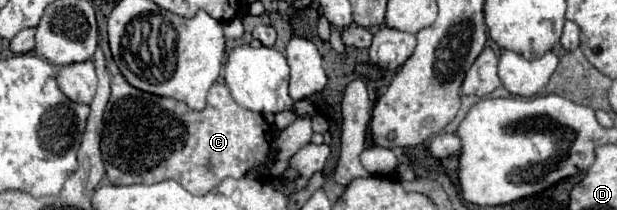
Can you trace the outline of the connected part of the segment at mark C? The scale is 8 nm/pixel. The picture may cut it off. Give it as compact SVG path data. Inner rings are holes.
M116 74L100 148L106 176L116 186L176 180L192 194L206 194L222 178L242 178L250 168L270 162L270 126L260 114L238 106L222 82L210 88L206 108L196 112L184 102L142 92Z

